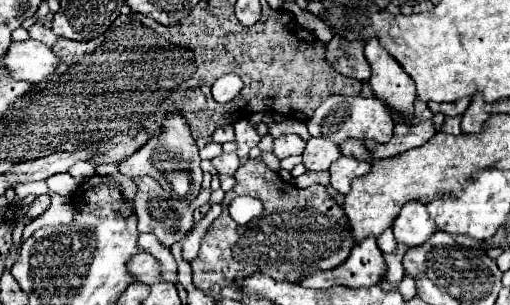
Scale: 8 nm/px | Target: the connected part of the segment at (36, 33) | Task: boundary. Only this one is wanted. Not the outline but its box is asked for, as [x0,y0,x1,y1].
[28,22,58,46]

